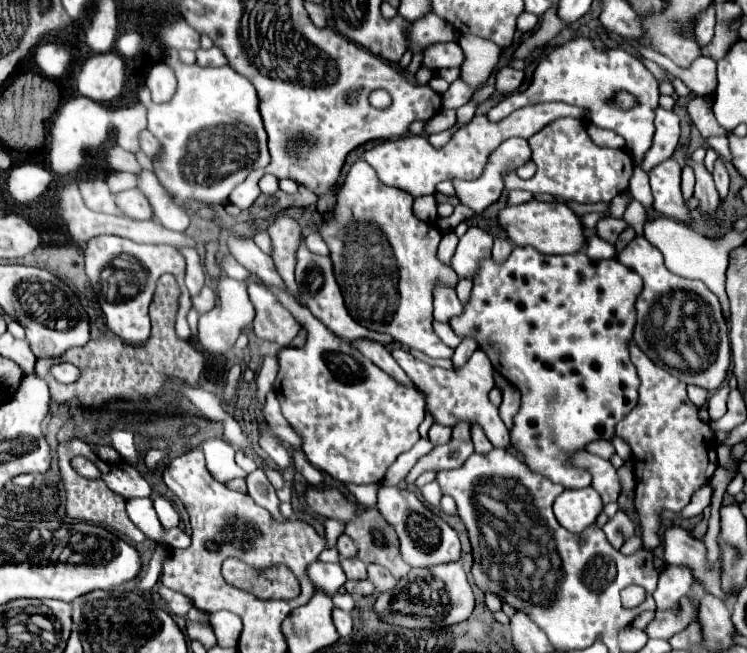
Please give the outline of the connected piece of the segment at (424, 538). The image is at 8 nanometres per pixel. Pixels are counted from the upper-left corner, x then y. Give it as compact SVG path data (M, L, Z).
M379 484L377 510L395 528L401 544L401 556L409 566L431 568L437 564L457 562L461 558L461 544L459 544L457 532L447 522L443 522L437 514L425 508L413 492L403 490L399 486Z

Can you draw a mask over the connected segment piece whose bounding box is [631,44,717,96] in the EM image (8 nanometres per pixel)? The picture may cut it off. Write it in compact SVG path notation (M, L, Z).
M631 44L643 58L649 58L653 62L657 62L659 66L663 66L665 70L669 70L673 76L679 76L691 90L693 94L697 96L705 96L705 94L713 94L715 86L717 86L717 76L715 76L715 60L709 58L709 56L699 56L691 68L683 70L683 68L677 68L669 58L649 50L649 48L641 48L641 46L635 46Z

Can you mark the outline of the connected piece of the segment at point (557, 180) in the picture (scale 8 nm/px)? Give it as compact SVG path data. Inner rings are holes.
M559 118L549 122L537 134L529 138L529 146L533 150L533 162L537 164L537 172L531 180L521 180L515 172L505 176L505 190L529 190L533 194L551 194L561 196L565 200L573 200L579 204L595 204L595 202L611 202L617 194L623 194L629 188L629 178L633 174L633 158L623 149L602 148L597 146L583 120L577 118Z

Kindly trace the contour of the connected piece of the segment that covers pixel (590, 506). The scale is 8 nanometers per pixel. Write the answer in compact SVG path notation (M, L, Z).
M591 486L581 490L563 490L553 502L555 518L569 532L583 532L595 522L601 510L601 498Z

